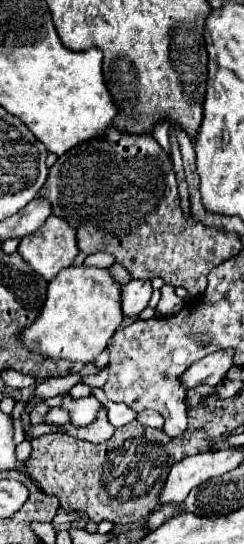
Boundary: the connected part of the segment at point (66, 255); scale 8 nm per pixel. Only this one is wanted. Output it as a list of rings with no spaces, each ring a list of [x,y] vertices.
[[[55,215],[47,217],[43,227],[33,235],[23,237],[17,251],[45,281],[51,281],[61,269],[71,267],[79,253],[75,231]]]

